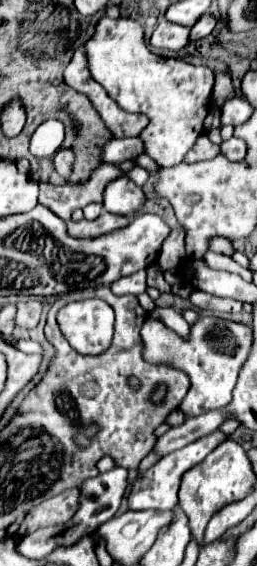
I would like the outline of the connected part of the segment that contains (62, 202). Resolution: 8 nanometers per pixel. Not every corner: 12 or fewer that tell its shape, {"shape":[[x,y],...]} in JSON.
{"shape":[[99,165],[83,183],[42,183],[38,203],[57,217],[103,201],[103,187],[123,175]]}

